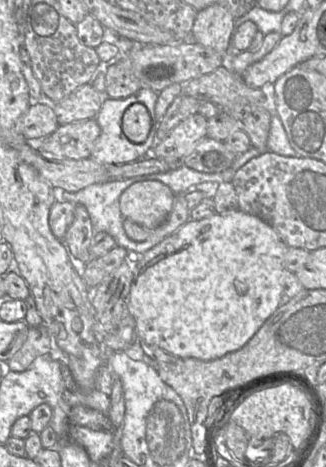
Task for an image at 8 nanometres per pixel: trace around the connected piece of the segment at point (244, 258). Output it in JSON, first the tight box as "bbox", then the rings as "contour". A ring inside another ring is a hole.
{"bbox":[128,209,288,361],"contour":[[[239,209],[228,214],[215,213],[197,221],[190,219],[176,232],[163,239],[161,243],[133,260],[133,281],[128,295],[128,312],[135,320],[138,338],[140,341],[158,346],[179,358],[195,358],[202,361],[219,359],[241,349],[280,306],[283,294],[281,274],[284,270],[283,260],[288,248],[269,224],[257,216]]]}

